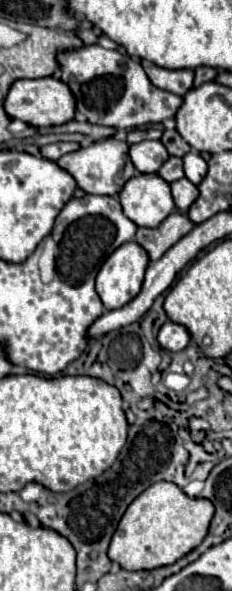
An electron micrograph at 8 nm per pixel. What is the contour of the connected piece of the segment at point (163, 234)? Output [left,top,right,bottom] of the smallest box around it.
[135,211,195,261]

